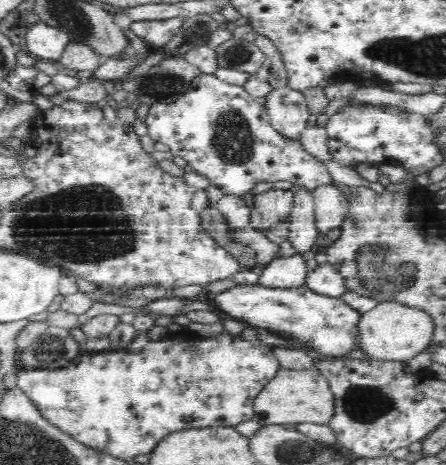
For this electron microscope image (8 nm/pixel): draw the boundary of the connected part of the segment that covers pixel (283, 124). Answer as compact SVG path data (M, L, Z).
M288 86L273 88L266 96L264 107L270 126L288 142L299 142L300 136L308 127L311 114L302 91Z

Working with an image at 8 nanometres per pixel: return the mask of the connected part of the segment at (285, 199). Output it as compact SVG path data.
M272 188L258 192L252 198L249 226L266 231L278 222L286 222L292 210L291 189Z

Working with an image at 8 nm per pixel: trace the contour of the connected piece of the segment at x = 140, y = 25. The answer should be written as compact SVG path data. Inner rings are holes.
M184 19L133 21L130 29L155 49L161 49L165 42L180 28Z

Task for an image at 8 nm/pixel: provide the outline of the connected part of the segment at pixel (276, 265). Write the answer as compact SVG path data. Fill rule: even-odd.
M301 255L280 256L264 265L258 284L275 288L302 286L307 272L306 261Z

